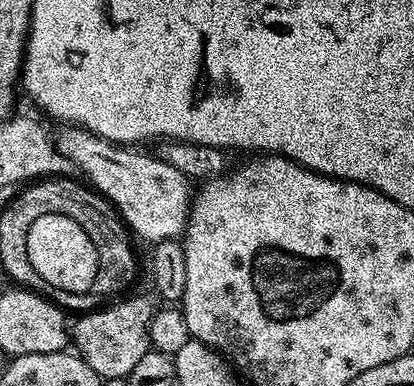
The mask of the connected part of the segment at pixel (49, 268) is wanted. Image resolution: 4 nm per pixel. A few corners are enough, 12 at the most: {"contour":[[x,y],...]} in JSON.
{"contour":[[44,213],[26,239],[50,288],[87,293],[94,242],[62,214]]}

